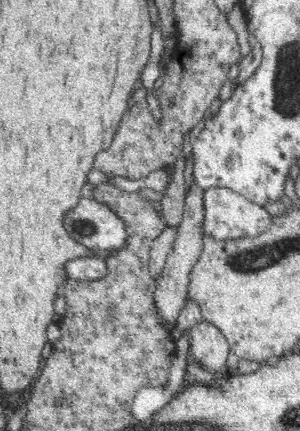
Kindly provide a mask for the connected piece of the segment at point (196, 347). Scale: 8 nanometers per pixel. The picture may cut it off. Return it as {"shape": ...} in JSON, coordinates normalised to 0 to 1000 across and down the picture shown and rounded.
{"shape":[[[670,742],[637,763],[627,814],[657,828],[657,840],[677,856],[727,870],[757,865],[753,840],[767,803],[743,773],[693,745]]]}

